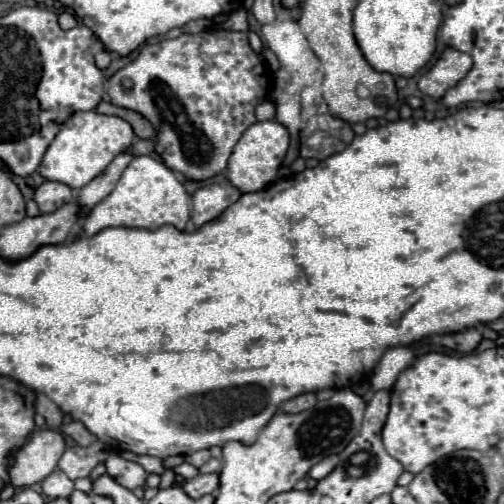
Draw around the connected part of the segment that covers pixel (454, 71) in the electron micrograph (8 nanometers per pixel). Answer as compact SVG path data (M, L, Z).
M447 48L437 60L437 64L427 74L421 76L419 90L431 98L443 98L449 88L453 88L465 78L471 66L473 62L469 54Z

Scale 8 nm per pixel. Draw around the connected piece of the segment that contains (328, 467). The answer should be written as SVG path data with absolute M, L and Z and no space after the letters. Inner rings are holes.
M327 456L325 460L321 460L319 464L315 464L315 466L309 470L309 476L311 476L313 480L321 480L321 478L325 478L325 476L337 466L337 462L339 462L337 456Z

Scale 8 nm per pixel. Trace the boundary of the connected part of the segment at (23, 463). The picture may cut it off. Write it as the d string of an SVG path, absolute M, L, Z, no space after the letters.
M43 428L35 430L29 442L15 454L15 466L9 468L11 484L15 488L31 486L49 476L65 452L65 438L61 432Z

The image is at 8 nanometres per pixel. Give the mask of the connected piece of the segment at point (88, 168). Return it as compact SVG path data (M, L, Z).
M75 112L69 120L65 120L63 128L47 148L39 172L45 180L55 180L71 186L73 190L83 188L93 178L97 178L115 156L127 152L133 146L135 132L133 128L117 118L117 116L103 116L97 112Z

